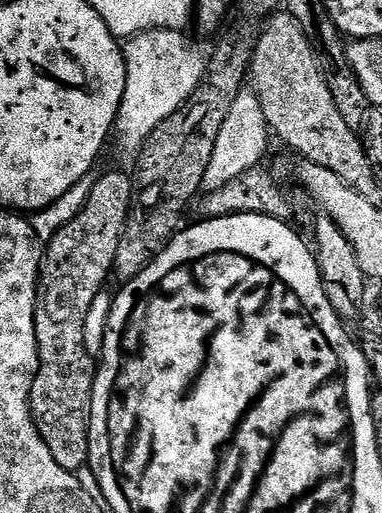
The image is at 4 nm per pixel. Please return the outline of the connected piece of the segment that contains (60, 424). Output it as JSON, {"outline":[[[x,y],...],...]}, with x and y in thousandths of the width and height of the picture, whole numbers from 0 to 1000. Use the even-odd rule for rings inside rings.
{"outline":[[[280,337],[241,355],[236,378],[212,411],[181,435],[126,468],[102,526],[99,567],[89,602],[89,645],[97,649],[99,727],[81,750],[81,813],[97,840],[128,871],[139,895],[191,924],[230,904],[238,873],[228,862],[233,834],[230,797],[249,752],[254,704],[223,676],[223,624],[243,583],[267,569],[270,552],[288,542],[314,466],[330,456],[351,394],[351,355],[322,337]]]}

